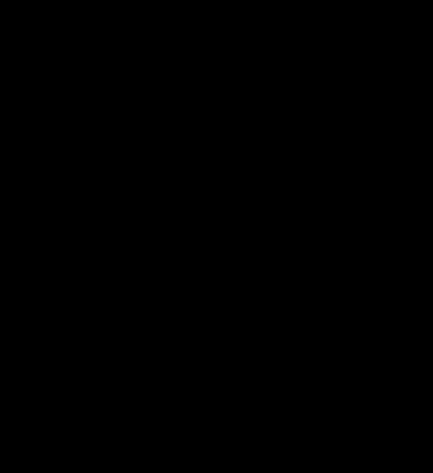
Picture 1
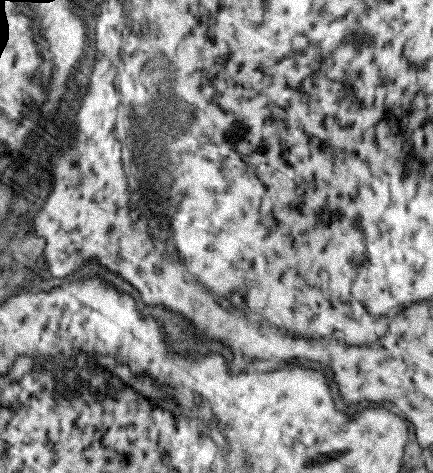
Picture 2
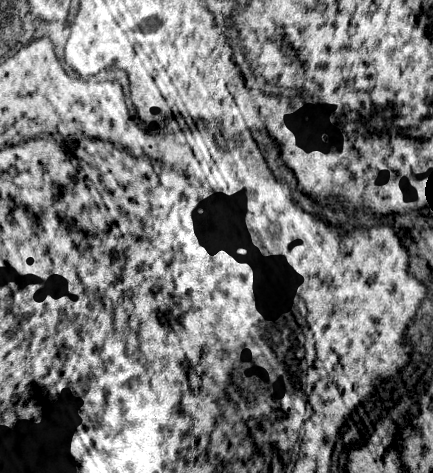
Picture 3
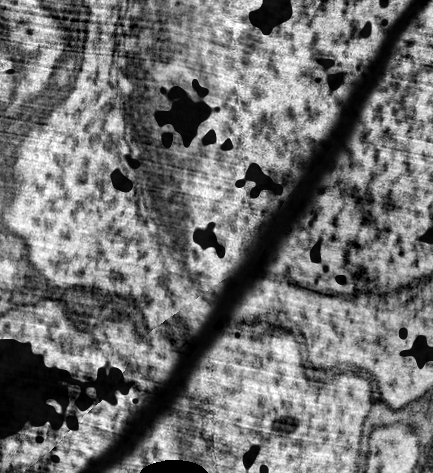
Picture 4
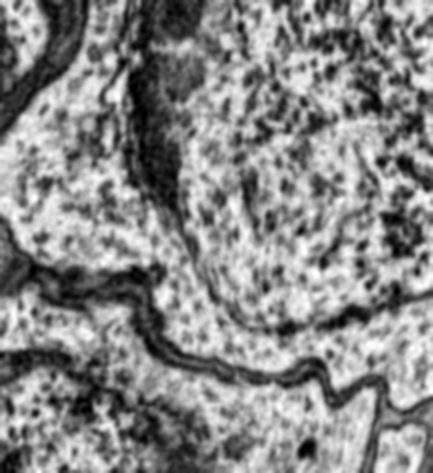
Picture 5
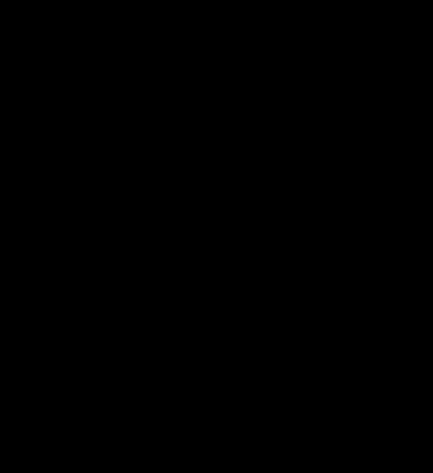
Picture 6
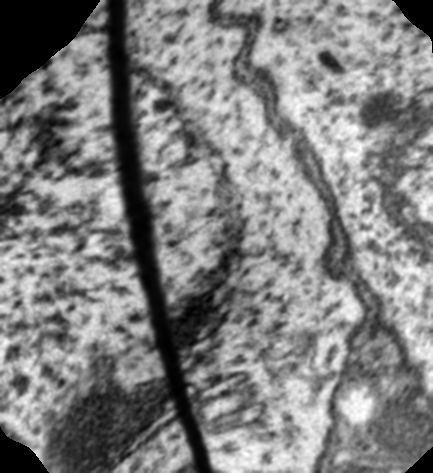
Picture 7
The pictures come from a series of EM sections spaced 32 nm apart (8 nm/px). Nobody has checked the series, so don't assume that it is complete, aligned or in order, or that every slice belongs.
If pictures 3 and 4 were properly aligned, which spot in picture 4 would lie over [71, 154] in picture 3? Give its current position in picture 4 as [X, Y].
[357, 273]

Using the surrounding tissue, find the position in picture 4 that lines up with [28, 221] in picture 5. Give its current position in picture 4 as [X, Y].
[41, 240]

